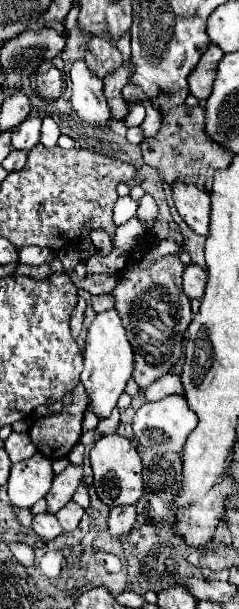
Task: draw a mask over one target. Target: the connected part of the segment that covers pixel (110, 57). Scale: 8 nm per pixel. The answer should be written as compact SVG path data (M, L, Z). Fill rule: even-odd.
M92 37L86 47L86 65L96 77L106 77L114 73L122 65L122 55L120 51L106 39L106 37Z

